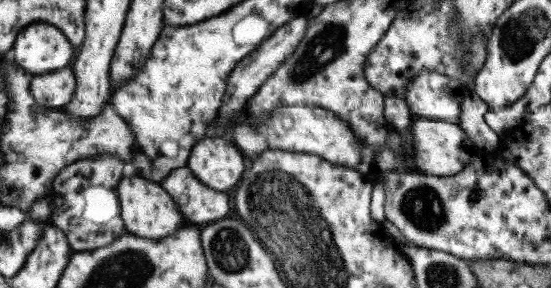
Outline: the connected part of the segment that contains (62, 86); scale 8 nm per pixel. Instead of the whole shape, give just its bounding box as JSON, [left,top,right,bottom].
[29,65,75,110]

